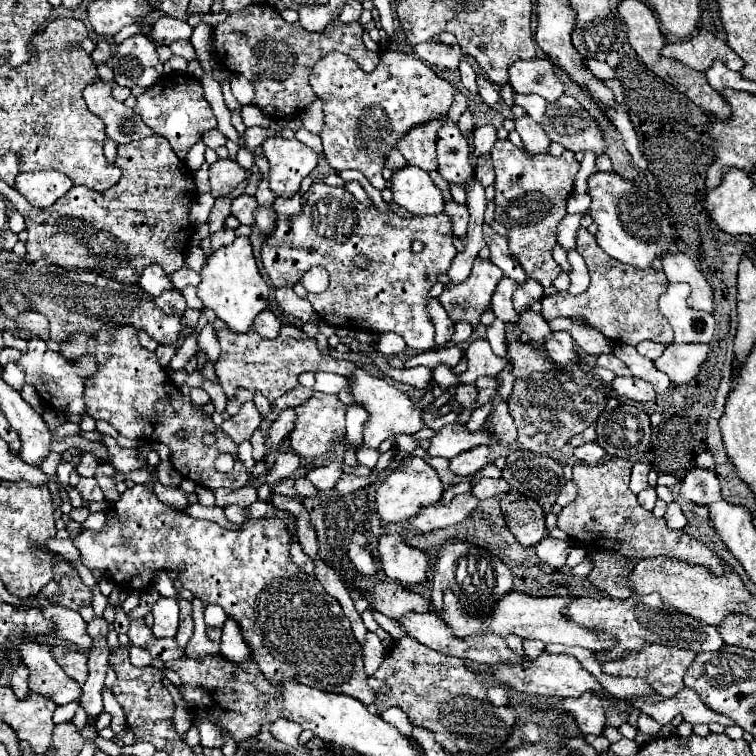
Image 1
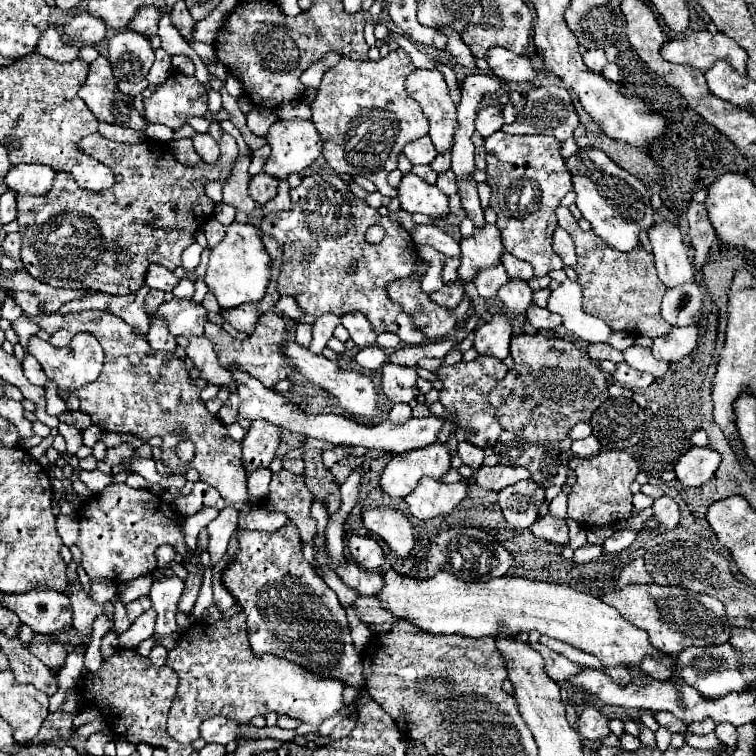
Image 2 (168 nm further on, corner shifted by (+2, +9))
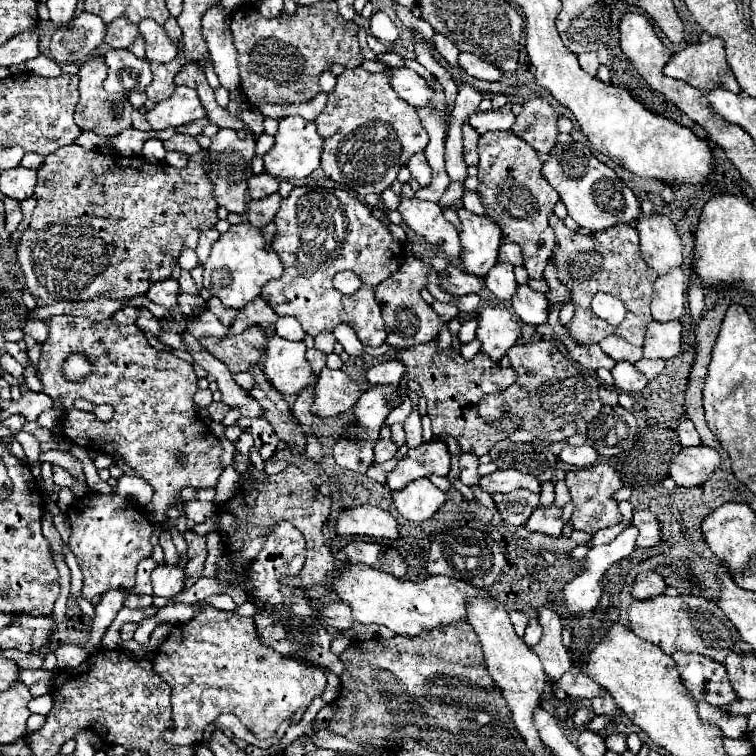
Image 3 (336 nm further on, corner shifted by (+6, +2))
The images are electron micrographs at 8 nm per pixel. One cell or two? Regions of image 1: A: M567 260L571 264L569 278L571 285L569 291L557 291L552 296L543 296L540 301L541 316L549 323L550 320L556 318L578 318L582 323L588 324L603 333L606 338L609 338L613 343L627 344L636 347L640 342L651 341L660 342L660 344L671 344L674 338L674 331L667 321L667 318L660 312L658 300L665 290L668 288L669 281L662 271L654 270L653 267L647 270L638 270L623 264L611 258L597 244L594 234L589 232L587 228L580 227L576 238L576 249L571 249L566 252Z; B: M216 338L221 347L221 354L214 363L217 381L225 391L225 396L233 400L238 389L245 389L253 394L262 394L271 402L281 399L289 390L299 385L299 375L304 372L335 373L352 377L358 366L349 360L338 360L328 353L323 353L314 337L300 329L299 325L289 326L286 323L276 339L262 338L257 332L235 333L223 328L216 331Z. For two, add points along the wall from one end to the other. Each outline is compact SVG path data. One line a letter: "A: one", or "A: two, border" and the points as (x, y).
A: two, border (576, 249), (590, 272), (590, 278), (588, 286), (581, 292), (573, 294), (568, 291)
B: one

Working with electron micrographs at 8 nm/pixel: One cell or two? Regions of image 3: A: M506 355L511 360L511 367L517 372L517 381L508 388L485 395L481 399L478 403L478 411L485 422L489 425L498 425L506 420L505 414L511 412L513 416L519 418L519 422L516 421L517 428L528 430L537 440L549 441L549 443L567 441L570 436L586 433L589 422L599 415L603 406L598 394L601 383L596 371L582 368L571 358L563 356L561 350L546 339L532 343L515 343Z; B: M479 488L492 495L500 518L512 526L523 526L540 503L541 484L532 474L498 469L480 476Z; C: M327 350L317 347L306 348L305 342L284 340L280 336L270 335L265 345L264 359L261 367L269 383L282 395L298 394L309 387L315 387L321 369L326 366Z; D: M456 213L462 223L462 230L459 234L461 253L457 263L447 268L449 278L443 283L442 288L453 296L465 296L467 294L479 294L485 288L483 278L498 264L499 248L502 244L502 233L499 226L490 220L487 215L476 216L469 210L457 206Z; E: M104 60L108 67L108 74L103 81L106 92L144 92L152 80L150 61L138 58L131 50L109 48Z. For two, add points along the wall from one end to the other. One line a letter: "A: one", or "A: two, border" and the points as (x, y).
A: one
B: two, border (538, 493), (526, 488), (515, 488), (506, 493), (497, 492), (491, 494)
C: two, border (306, 348), (305, 358), (317, 375)
D: two, border (458, 263), (467, 273), (473, 273), (478, 277)
E: one

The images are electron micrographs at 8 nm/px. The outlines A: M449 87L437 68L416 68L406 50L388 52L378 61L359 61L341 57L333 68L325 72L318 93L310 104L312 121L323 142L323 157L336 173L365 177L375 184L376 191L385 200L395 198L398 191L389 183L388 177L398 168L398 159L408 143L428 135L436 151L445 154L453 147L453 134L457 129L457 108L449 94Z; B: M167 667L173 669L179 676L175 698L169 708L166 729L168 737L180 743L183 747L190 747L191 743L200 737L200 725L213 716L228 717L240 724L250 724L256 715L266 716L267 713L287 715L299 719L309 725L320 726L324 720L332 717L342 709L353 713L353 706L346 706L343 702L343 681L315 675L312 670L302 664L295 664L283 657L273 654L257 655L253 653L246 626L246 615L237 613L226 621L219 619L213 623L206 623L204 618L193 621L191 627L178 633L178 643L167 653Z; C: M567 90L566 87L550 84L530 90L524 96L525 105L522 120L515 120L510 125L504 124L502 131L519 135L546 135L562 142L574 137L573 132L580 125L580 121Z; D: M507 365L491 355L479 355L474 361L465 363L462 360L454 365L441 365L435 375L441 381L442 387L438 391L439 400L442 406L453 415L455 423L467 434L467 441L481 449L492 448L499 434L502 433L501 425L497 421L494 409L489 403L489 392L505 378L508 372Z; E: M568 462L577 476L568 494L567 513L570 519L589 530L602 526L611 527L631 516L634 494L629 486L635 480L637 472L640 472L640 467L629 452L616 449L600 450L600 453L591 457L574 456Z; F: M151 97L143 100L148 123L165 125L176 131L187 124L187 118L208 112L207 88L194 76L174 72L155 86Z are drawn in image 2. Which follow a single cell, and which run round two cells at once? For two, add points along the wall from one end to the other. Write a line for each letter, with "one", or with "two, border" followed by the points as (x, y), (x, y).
A: two, border (416, 68), (405, 78), (404, 89), (417, 103), (424, 115), (428, 123), (428, 134)
B: one
C: one
D: one
E: one
F: one

